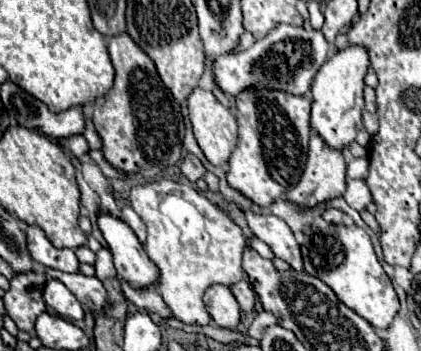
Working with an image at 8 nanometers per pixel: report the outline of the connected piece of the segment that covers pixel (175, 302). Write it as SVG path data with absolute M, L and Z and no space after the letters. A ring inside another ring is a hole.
M157 180L147 184L137 184L131 188L131 206L141 216L147 226L145 252L161 270L161 282L157 282L157 290L173 310L175 318L185 324L209 324L211 316L203 304L203 294L211 284L235 284L243 278L241 256L245 248L243 230L215 204L211 204L203 194L199 194L193 186L185 186L173 180Z

